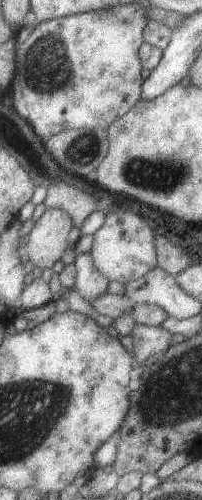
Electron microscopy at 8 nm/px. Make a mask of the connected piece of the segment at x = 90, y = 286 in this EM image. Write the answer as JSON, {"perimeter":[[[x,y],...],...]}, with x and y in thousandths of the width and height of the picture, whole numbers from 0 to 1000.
{"perimeter":[[[450,504],[376,508],[371,574],[391,590],[431,604],[525,584],[545,558],[530,558],[475,534]]]}

